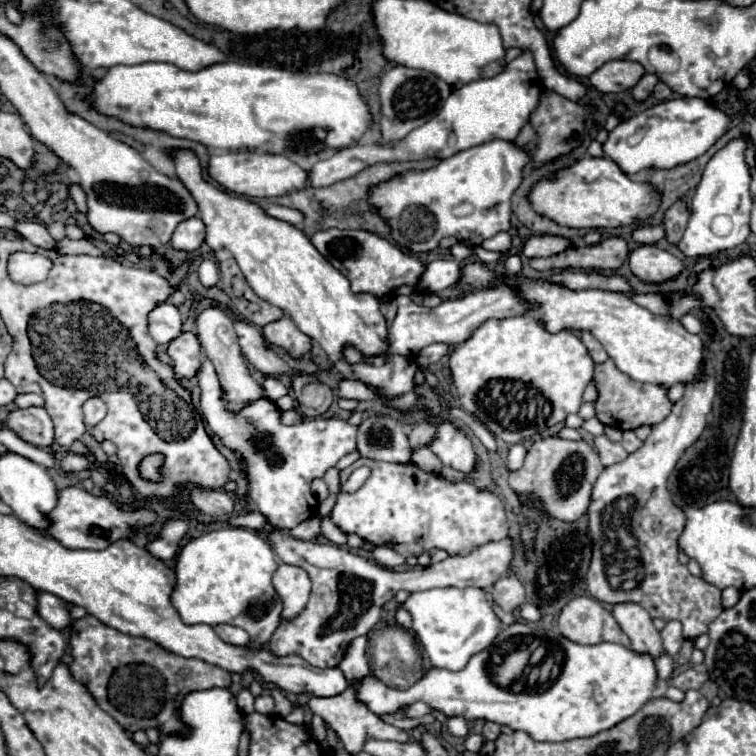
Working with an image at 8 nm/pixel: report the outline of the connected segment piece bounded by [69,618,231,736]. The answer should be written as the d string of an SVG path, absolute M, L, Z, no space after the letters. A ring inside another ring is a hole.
M81 618L71 626L71 676L81 682L101 710L127 730L157 728L165 736L187 736L189 728L181 720L181 704L187 694L209 688L229 688L231 674L219 666L195 658L181 658L163 650L147 638L135 638L105 626L97 618Z

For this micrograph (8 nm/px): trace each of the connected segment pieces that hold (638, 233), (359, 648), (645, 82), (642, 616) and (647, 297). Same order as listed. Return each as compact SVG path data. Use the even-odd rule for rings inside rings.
M643 226L643 228L637 228L633 232L633 240L637 238L639 244L655 244L663 236L665 236L665 230L661 226Z
M357 636L351 642L351 646L347 648L347 652L339 664L339 668L345 672L345 676L349 680L359 680L371 672L369 664L367 664L365 646L367 646L367 636Z
M645 74L645 76L637 82L637 86L631 90L633 98L635 98L637 102L647 100L647 98L651 96L651 92L653 92L653 86L655 86L655 84L657 84L657 76L655 76L655 74Z
M621 602L611 606L611 614L619 622L621 630L629 636L635 652L645 652L657 658L663 652L659 630L653 626L649 612L635 602Z
M633 294L631 300L635 300L639 306L647 308L653 314L667 314L667 300L657 294Z

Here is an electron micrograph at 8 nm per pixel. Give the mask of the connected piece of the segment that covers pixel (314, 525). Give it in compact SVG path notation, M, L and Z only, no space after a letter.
M313 516L313 518L301 522L301 526L295 526L295 528L291 530L291 534L293 534L295 538L301 538L301 540L315 540L315 538L321 534L319 518Z

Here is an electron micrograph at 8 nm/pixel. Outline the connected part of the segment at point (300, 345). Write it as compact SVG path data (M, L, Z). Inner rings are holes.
M289 316L263 326L263 334L265 338L269 338L269 344L285 348L291 356L303 356L311 350L311 338L303 334Z

